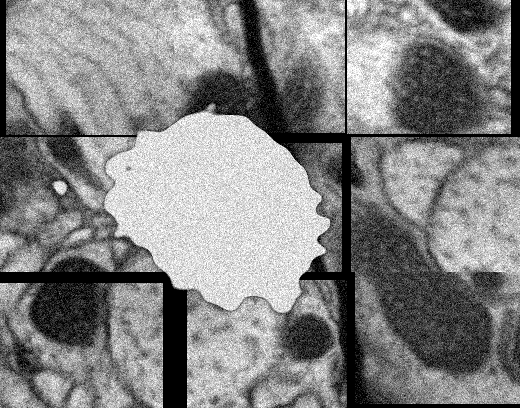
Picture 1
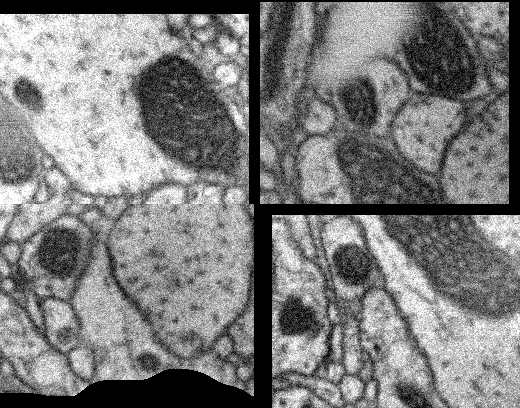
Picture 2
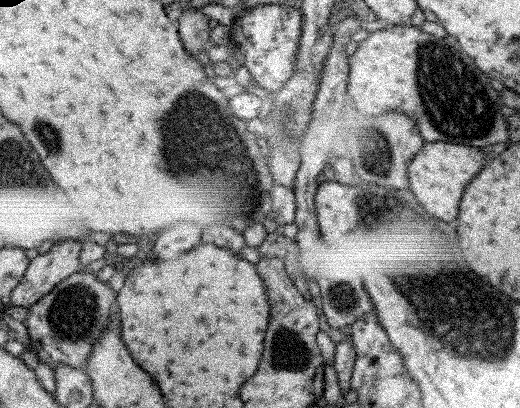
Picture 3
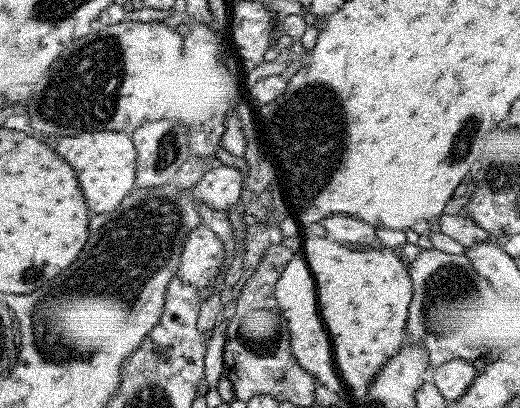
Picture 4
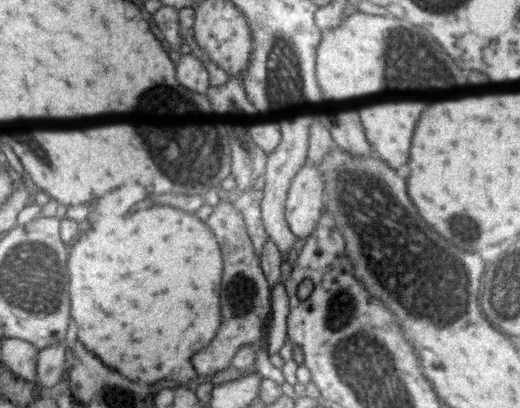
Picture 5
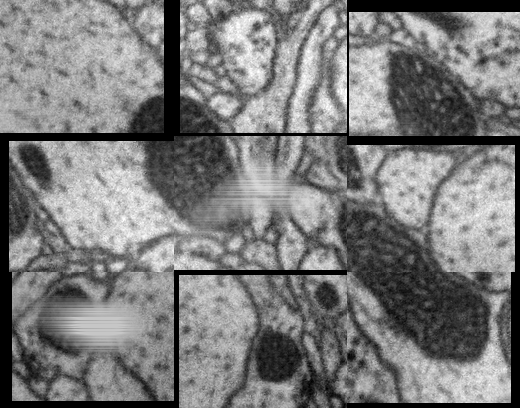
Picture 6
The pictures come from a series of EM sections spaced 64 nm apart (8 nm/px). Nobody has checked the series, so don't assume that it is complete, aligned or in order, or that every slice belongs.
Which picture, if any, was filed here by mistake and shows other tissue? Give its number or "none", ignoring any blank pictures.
none

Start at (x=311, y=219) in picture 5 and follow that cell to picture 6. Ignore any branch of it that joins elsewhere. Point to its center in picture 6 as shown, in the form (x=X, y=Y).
(x=327, y=287)

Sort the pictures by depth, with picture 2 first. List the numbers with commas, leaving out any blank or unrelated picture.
2, 3, 6, 4, 1, 5

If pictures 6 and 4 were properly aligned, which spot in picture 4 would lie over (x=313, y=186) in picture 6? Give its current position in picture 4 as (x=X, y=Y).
(x=212, y=170)

